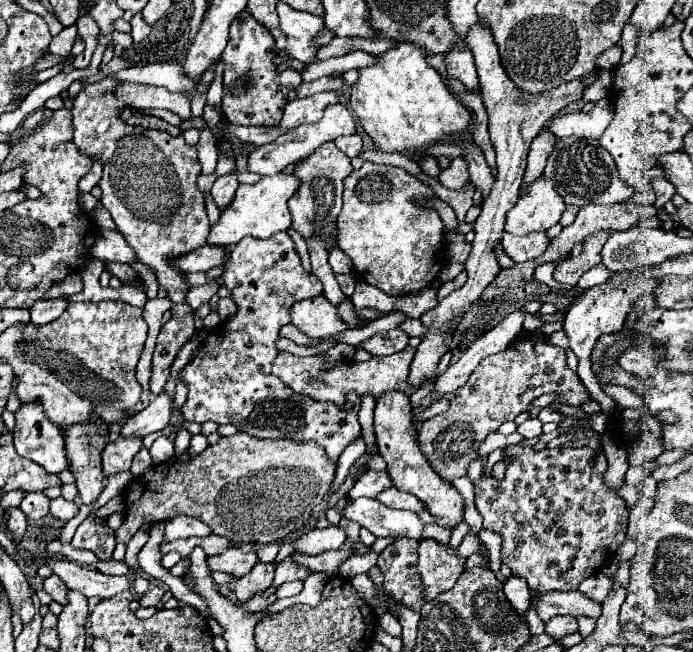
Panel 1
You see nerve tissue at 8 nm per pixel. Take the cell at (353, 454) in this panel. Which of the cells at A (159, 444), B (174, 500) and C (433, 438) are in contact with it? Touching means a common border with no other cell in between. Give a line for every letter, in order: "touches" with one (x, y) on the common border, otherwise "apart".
A: apart
B: touches (331, 483)
C: apart

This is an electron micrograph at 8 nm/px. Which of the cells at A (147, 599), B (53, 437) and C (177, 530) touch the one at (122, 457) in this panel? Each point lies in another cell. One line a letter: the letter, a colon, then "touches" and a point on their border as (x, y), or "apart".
A: apart
B: apart
C: apart

